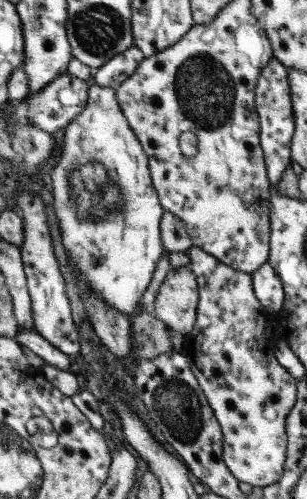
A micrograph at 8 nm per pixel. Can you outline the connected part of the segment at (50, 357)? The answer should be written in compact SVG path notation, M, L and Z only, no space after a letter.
M20 327L17 339L21 345L26 346L47 364L62 368L63 370L67 370L67 368L71 366L71 359L73 359L73 357L65 354L65 352L59 350L56 346L53 346L53 344L46 338L43 338L38 331Z

